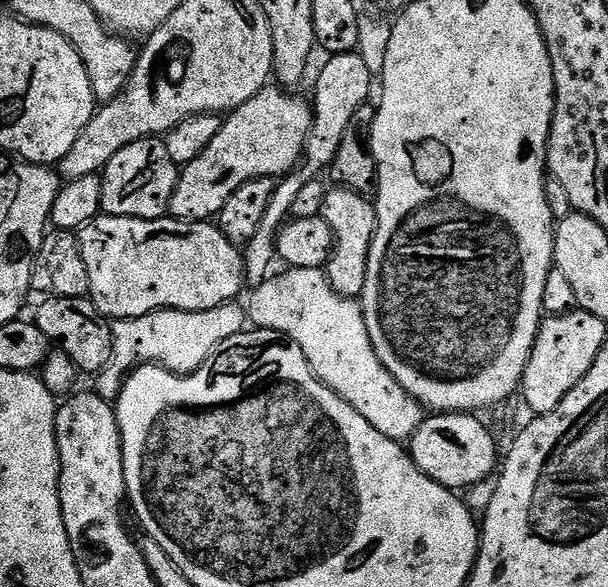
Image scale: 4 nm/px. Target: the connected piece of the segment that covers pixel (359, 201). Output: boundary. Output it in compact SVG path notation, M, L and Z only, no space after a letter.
M333 185L325 192L320 216L333 230L333 256L327 264L329 284L341 295L360 297L367 281L367 261L377 228L377 208L374 200L360 195L358 191L352 191L349 187Z

